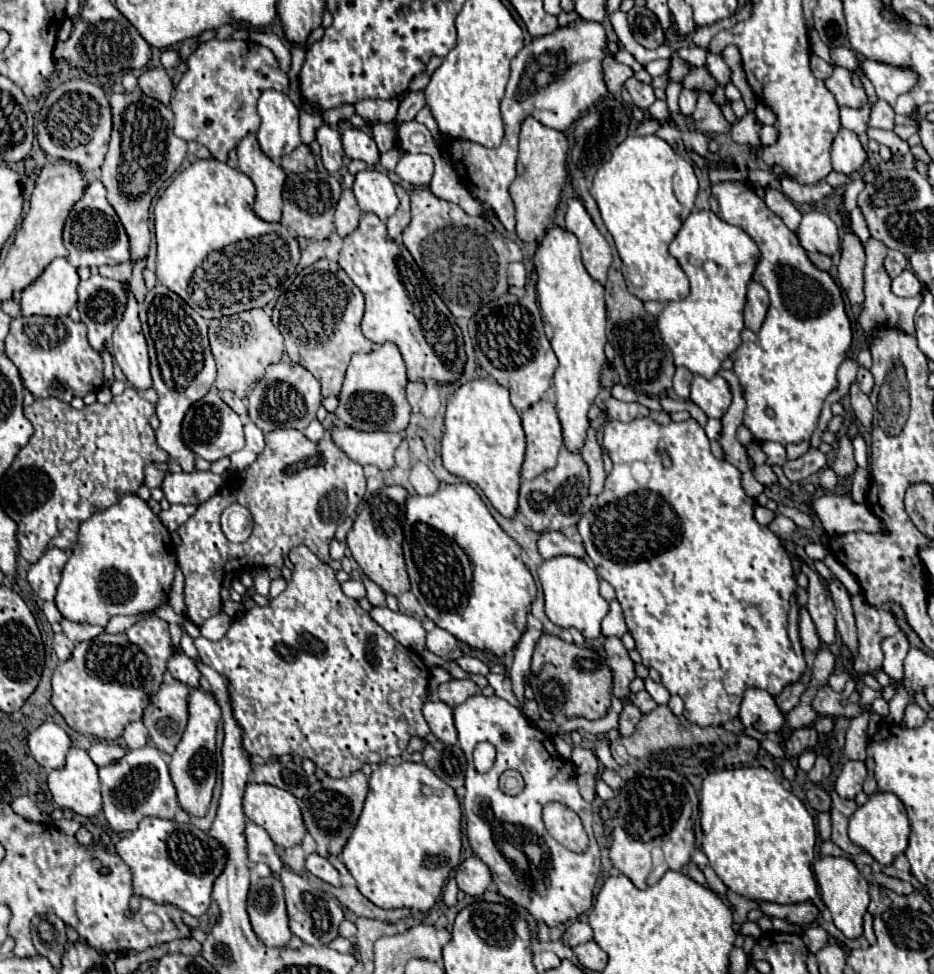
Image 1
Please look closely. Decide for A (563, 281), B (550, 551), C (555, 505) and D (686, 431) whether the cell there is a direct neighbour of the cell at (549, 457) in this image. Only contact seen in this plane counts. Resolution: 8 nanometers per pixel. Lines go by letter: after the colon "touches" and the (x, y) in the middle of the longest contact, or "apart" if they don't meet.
A: touches (560, 422)
B: apart
C: touches (545, 470)
D: apart

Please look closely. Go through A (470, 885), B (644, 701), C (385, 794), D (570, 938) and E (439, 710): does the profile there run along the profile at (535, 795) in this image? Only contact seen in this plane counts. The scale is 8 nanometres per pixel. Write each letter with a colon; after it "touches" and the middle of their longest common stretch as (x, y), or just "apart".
A: touches (486, 866)
B: apart
C: touches (463, 819)
D: touches (573, 919)
E: touches (455, 726)

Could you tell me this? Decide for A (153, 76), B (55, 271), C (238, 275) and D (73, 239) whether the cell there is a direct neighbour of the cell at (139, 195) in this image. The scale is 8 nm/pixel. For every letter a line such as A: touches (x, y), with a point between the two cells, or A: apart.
A: touches (152, 97)
B: apart
C: touches (168, 182)
D: touches (116, 214)

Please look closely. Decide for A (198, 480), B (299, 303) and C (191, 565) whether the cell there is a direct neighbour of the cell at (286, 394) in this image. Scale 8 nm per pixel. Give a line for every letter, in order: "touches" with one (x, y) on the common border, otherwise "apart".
A: apart
B: touches (312, 376)
C: touches (285, 428)

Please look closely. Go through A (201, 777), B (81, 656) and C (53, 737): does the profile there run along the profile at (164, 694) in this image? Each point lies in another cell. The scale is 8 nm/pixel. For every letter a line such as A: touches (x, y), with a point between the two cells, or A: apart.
A: touches (186, 724)
B: touches (149, 700)
C: apart

